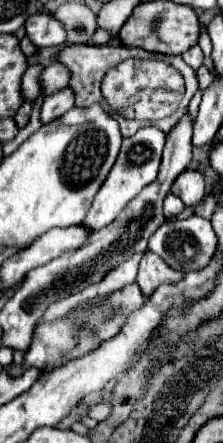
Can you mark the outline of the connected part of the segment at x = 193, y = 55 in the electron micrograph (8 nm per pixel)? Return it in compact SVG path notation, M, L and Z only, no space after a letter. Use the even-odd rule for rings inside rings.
M193 45L191 49L187 49L181 57L183 57L183 61L185 61L189 67L193 67L195 71L197 71L199 65L203 63L203 51L201 51L199 45Z

